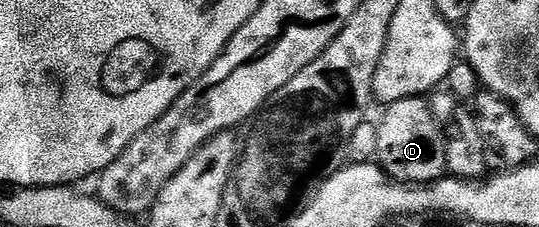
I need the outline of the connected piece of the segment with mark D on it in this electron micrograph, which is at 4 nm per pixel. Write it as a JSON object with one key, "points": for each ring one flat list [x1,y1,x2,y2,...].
{"points":[[424,98,404,99,388,104,385,116,379,119,376,162,395,181,420,185,433,183,446,174,445,142,437,122,433,120,433,108]]}

